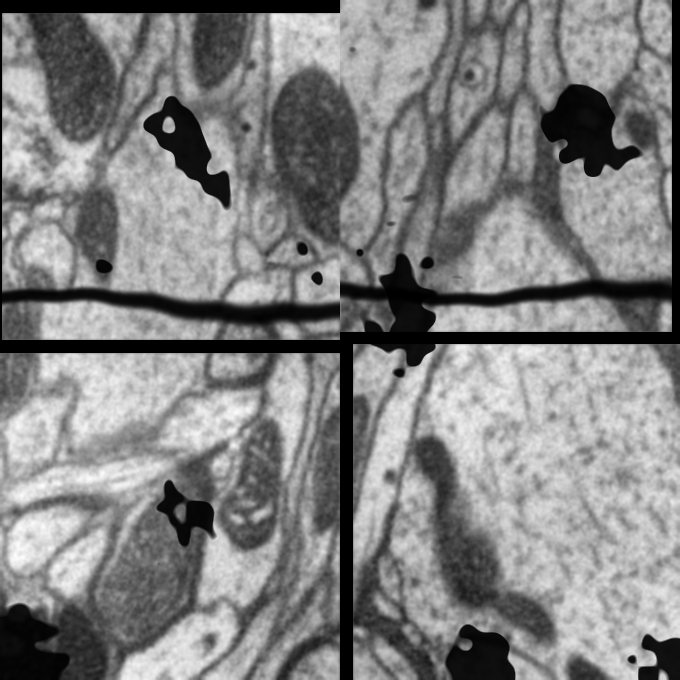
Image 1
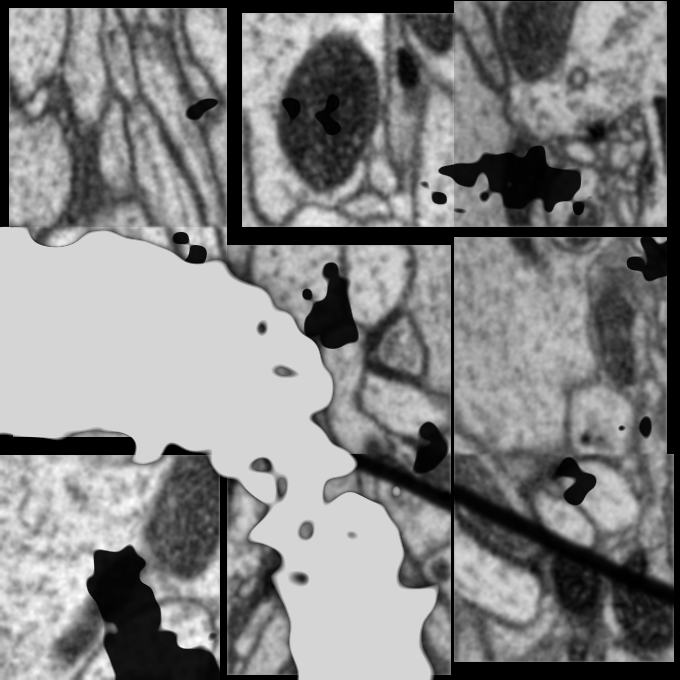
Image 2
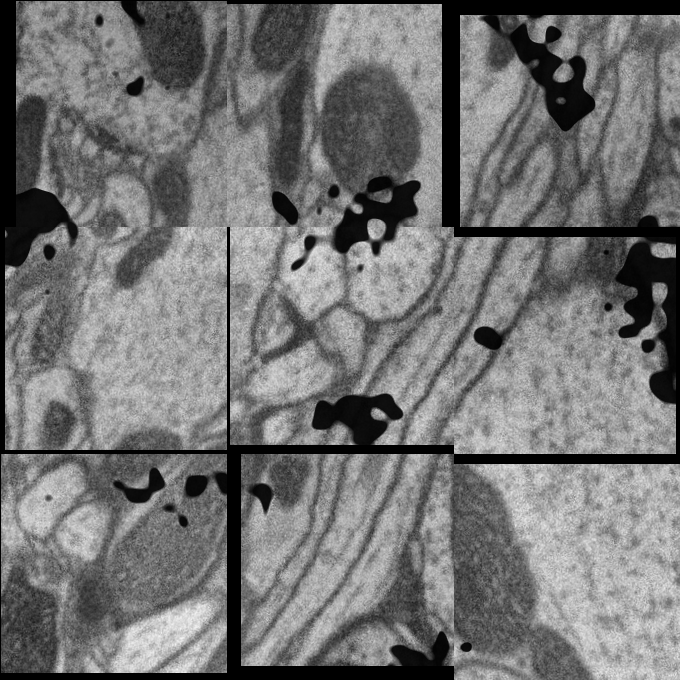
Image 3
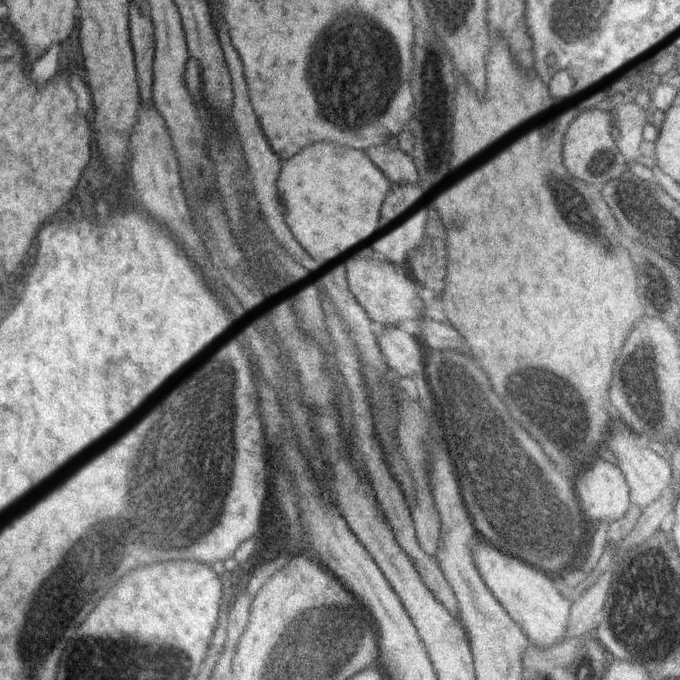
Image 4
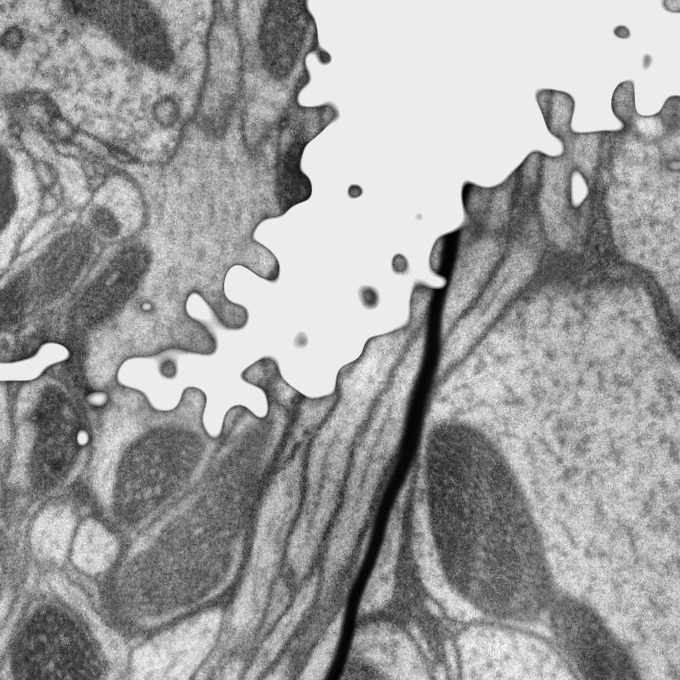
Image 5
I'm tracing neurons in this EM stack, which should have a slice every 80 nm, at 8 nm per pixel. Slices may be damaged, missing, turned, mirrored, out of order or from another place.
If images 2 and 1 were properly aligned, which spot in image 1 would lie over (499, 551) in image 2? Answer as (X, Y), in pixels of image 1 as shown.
(152, 643)

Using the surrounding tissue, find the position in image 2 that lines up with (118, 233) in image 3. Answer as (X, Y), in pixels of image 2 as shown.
(561, 242)

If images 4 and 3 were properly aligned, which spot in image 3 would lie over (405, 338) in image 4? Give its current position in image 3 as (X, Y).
(287, 409)

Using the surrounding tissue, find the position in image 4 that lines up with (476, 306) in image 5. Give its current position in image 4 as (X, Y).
(212, 271)

